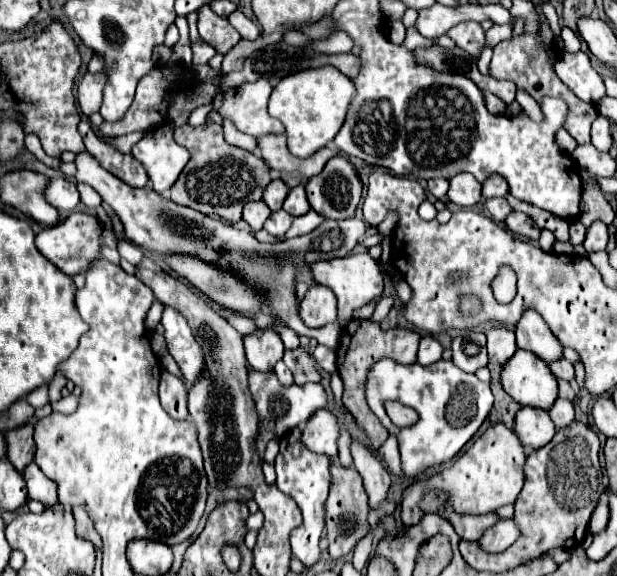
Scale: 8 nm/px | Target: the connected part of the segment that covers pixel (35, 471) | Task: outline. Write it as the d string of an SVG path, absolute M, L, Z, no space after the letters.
M31 464L27 466L27 470L23 472L23 478L27 482L27 488L29 488L29 498L31 500L37 500L41 504L45 504L47 508L51 506L59 506L59 498L57 498L57 484L47 478L39 466Z

